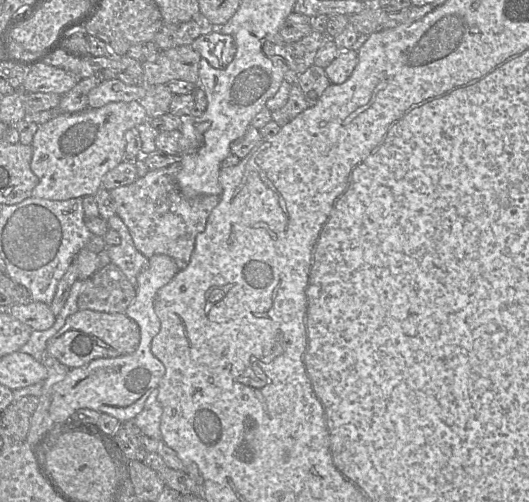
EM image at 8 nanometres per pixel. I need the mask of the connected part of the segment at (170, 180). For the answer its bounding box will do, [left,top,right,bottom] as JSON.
[109,162,220,270]

